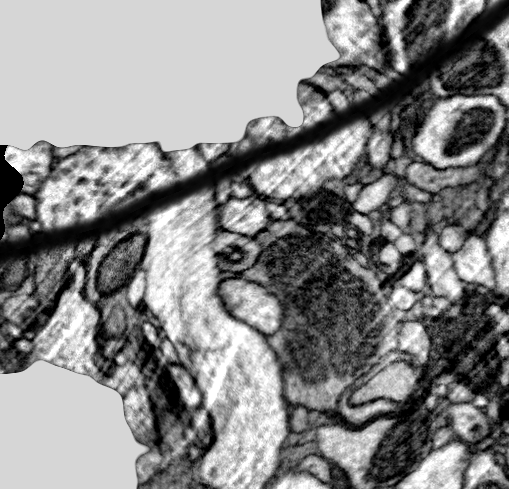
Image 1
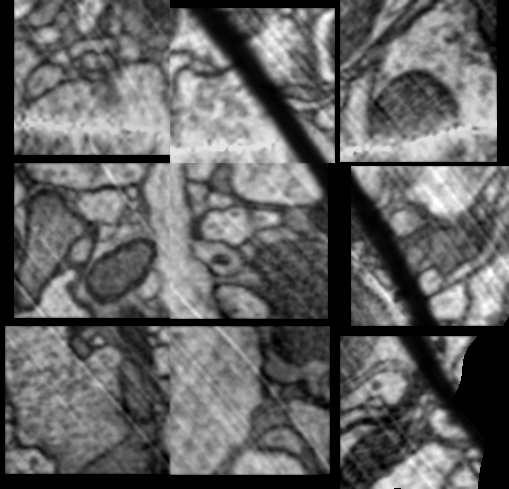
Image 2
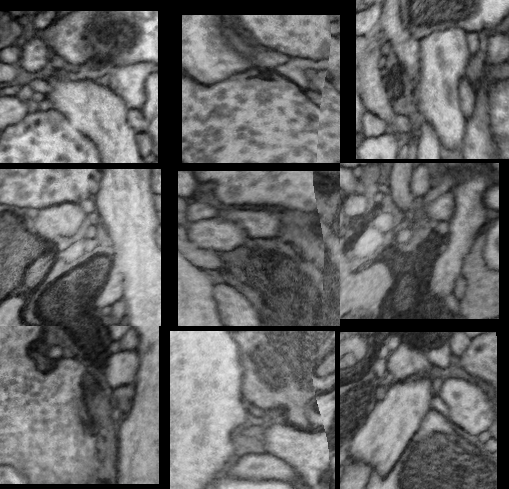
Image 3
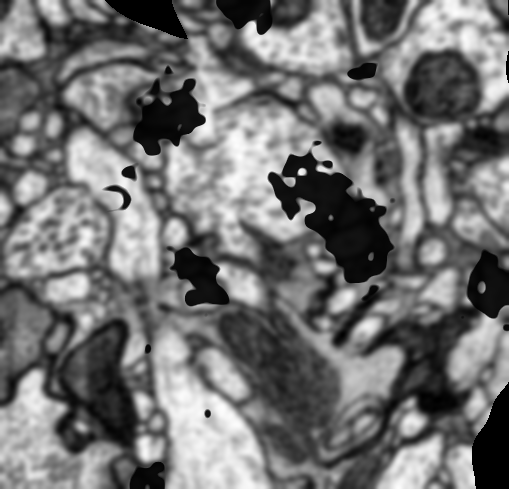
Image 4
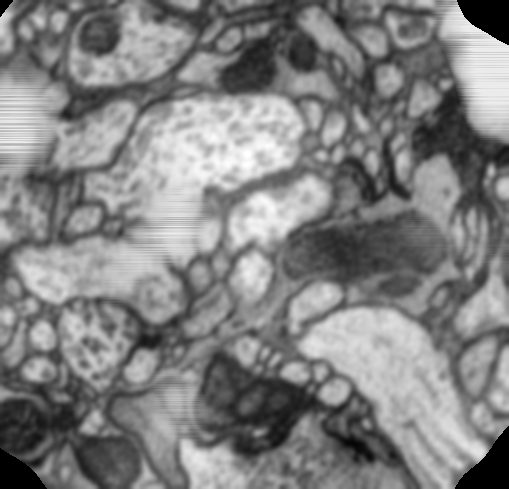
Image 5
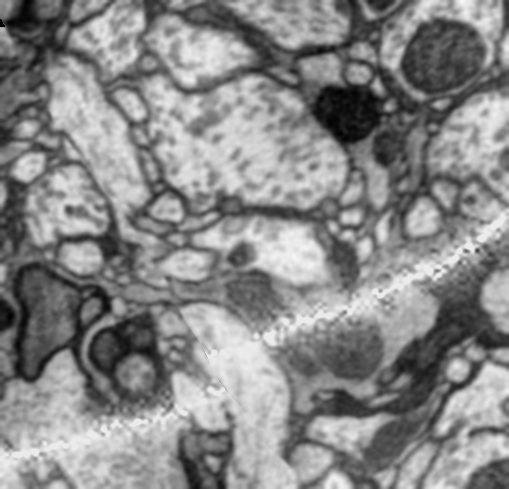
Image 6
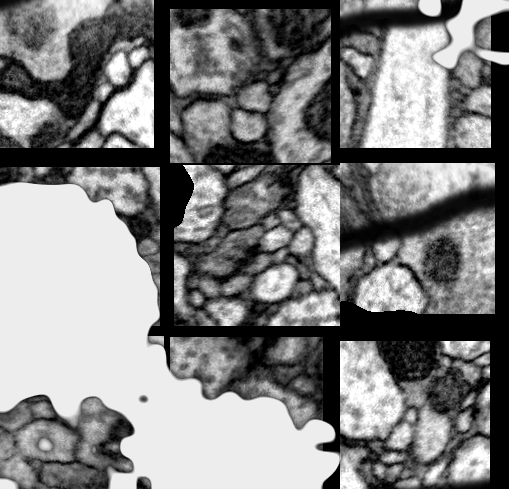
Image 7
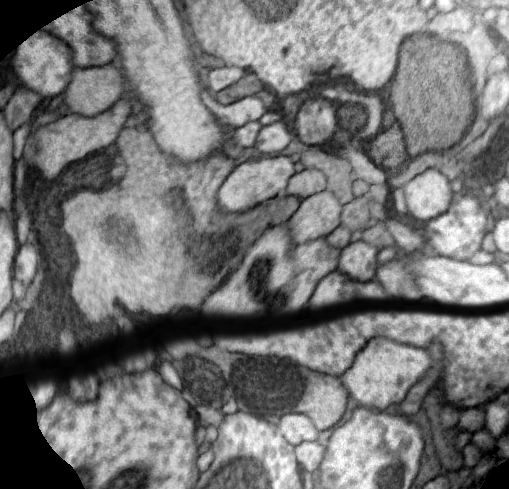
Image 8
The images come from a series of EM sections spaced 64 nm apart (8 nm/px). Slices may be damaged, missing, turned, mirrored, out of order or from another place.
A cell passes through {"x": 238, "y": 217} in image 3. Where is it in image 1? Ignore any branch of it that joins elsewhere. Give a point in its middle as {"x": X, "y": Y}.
{"x": 277, "y": 213}

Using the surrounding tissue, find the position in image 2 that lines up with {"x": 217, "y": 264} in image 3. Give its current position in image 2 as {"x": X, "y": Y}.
{"x": 219, "y": 262}

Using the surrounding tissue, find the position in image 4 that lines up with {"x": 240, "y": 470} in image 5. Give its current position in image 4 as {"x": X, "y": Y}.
{"x": 41, "y": 434}

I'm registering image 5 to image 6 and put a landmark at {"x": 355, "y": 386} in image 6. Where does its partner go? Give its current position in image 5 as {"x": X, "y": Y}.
{"x": 452, "y": 270}

